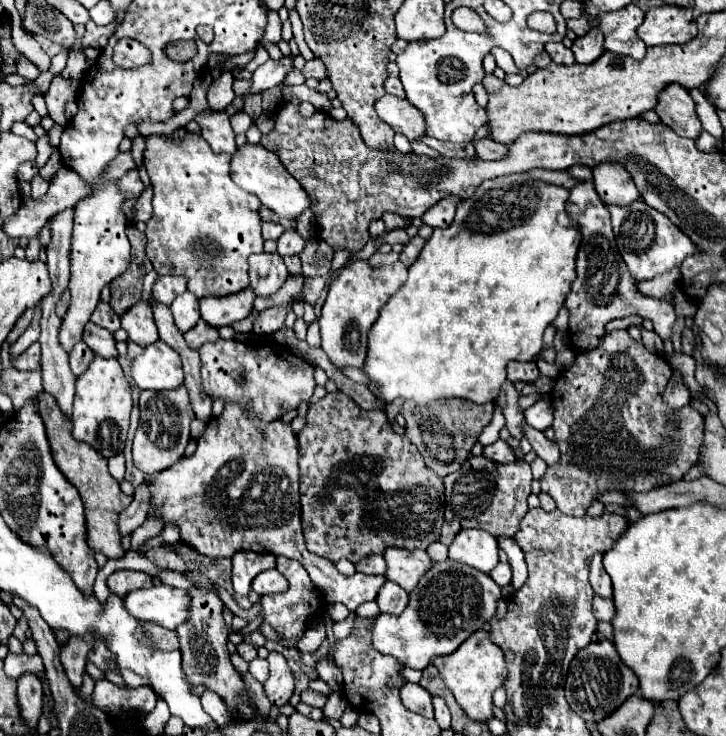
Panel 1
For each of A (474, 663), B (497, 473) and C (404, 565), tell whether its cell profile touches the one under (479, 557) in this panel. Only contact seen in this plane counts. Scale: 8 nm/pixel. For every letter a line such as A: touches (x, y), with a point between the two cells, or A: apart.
A: apart
B: touches (473, 528)
C: apart

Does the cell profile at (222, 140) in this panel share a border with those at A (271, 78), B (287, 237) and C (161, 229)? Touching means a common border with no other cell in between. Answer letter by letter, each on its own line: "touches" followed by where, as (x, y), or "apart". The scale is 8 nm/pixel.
A: apart
B: apart
C: touches (211, 147)

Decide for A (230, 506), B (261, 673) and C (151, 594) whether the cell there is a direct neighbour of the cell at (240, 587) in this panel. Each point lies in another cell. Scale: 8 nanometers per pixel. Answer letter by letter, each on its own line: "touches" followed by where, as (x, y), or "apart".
A: touches (254, 551)
B: apart
C: apart

